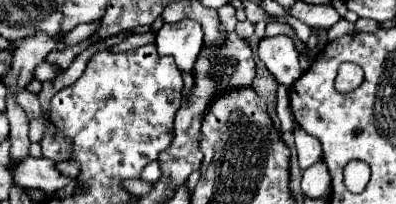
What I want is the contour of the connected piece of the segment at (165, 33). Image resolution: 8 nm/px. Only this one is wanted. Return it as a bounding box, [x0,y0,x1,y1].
[156,19,204,71]

